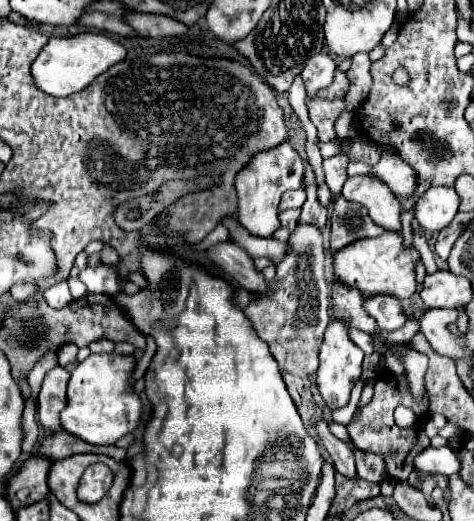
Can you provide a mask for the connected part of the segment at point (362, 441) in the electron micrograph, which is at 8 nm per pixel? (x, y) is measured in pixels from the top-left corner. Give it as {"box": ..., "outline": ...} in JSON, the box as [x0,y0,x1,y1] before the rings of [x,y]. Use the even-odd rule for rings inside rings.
{"box":[347,372,431,482],"outline":[[[383,372],[377,380],[375,380],[375,394],[373,400],[369,404],[365,404],[363,408],[359,408],[359,412],[355,412],[353,420],[347,424],[347,430],[353,438],[353,442],[357,444],[359,450],[367,450],[373,454],[381,454],[385,456],[385,472],[389,476],[389,480],[397,480],[397,482],[405,482],[407,476],[415,470],[415,456],[421,454],[423,450],[427,450],[431,446],[431,440],[427,438],[427,434],[423,432],[423,420],[429,412],[429,394],[423,396],[423,400],[417,400],[411,392],[409,392],[409,384],[405,374],[393,376],[391,372]],[[403,404],[409,406],[415,416],[417,422],[411,428],[399,428],[393,422],[393,410]]]}

